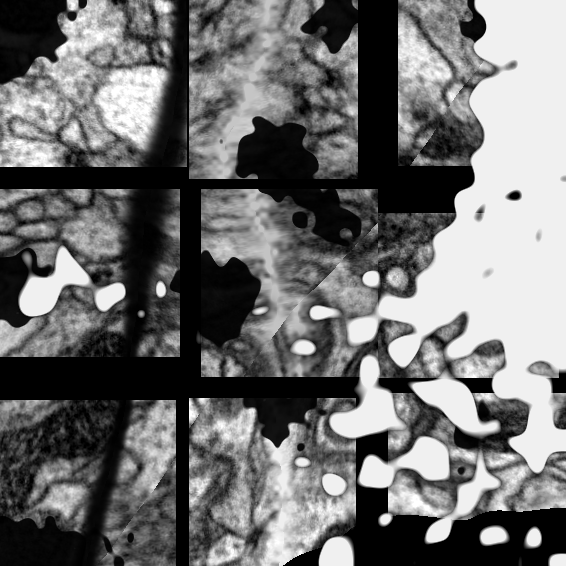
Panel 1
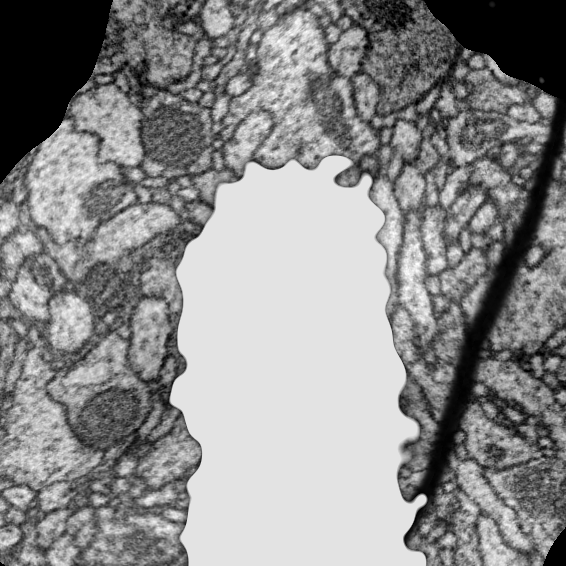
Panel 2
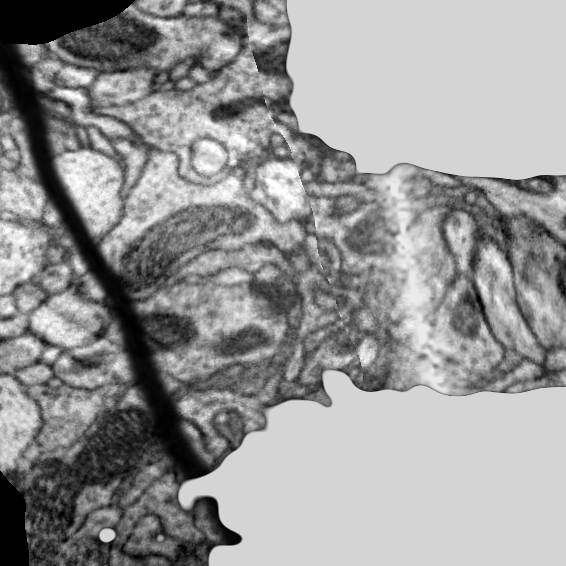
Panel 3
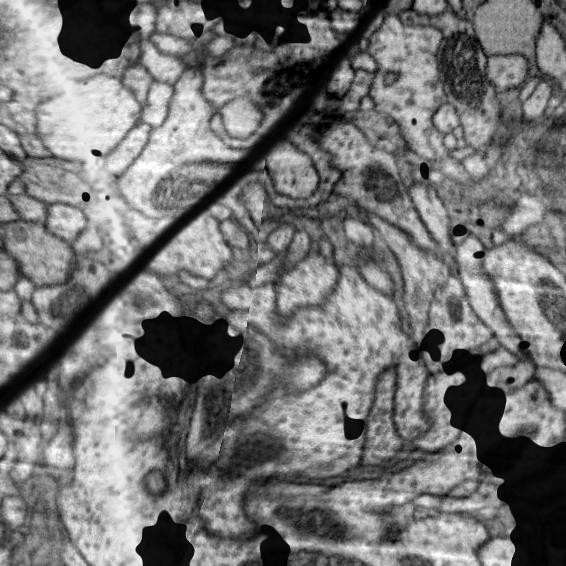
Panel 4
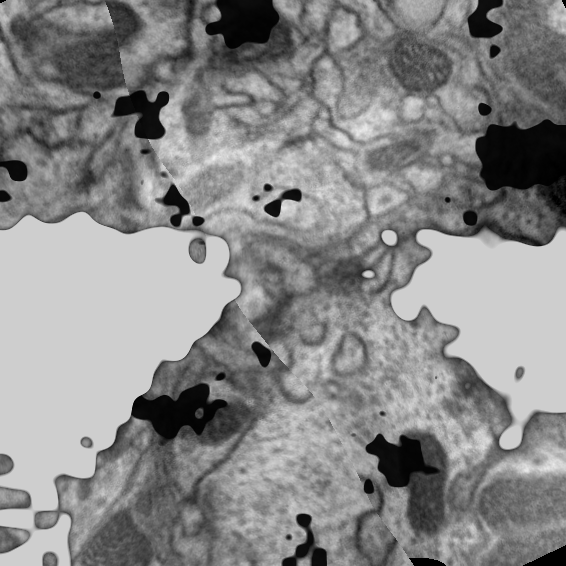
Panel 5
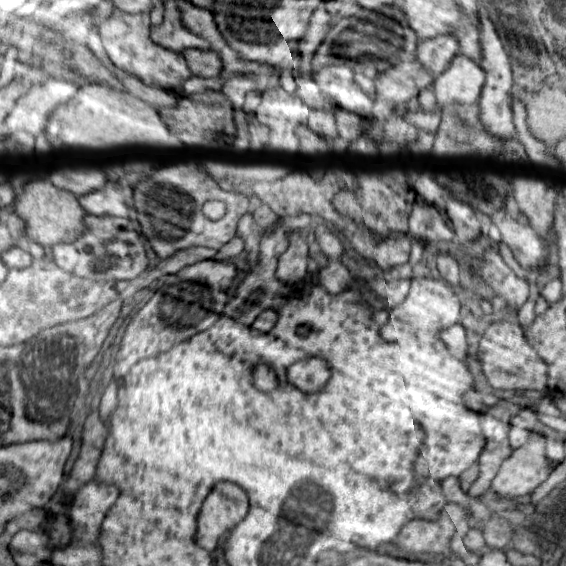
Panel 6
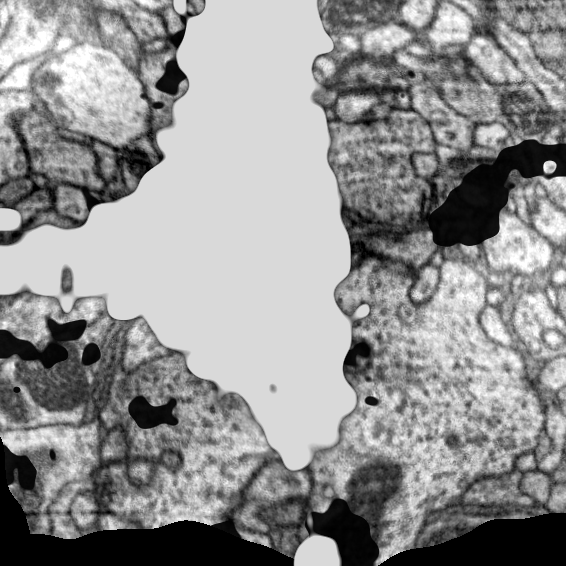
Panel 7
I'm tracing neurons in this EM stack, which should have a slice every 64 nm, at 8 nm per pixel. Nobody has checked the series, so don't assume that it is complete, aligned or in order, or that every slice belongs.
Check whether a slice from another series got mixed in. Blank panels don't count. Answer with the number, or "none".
2

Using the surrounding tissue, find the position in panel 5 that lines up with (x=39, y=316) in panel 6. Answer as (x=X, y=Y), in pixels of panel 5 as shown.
(x=79, y=529)

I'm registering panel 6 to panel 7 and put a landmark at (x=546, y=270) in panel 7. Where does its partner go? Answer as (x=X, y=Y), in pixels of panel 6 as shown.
(x=524, y=306)

